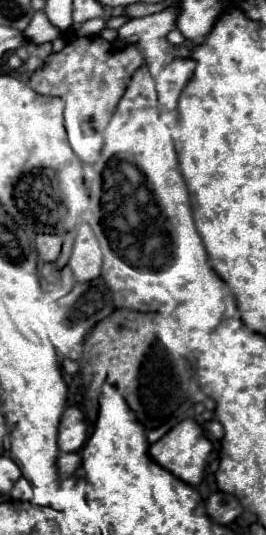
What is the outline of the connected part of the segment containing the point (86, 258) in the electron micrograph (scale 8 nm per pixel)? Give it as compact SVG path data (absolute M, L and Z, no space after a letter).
M80 225L76 229L76 239L74 239L68 267L72 269L76 283L88 283L100 277L102 249L90 225Z

